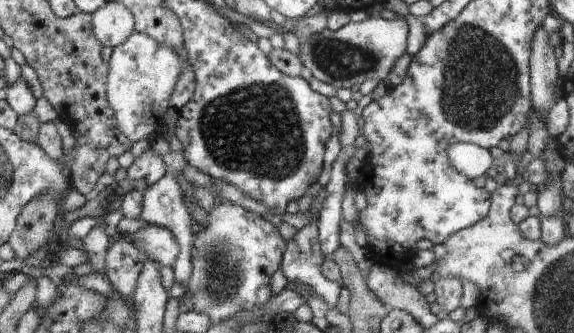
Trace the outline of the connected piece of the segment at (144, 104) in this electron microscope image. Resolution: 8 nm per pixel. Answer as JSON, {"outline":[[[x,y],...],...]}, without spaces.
{"outline":[[[134,32],[129,38],[120,45],[117,45],[110,56],[108,62],[108,79],[106,82],[106,97],[109,101],[110,107],[113,109],[118,129],[127,136],[127,138],[132,142],[137,142],[138,140],[153,140],[157,135],[159,135],[159,130],[156,127],[159,127],[162,123],[163,115],[165,110],[170,106],[169,101],[171,95],[173,94],[178,76],[181,74],[181,71],[184,69],[184,63],[182,62],[182,58],[174,51],[172,47],[168,45],[159,44],[156,40],[149,38],[147,35],[143,33]]]}

